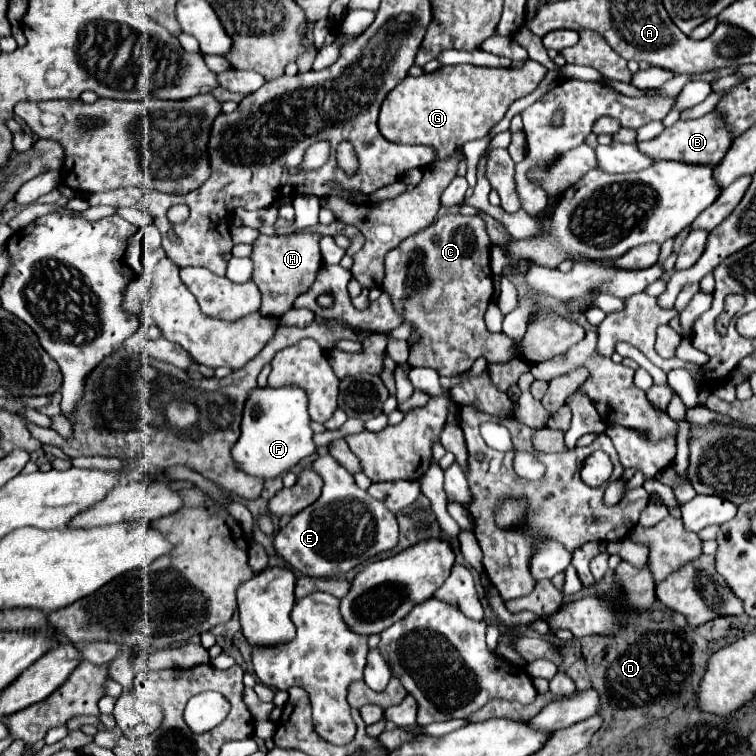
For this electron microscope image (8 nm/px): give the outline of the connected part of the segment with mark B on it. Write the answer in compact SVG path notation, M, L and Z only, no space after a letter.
M712 113L692 119L692 121L676 121L672 127L666 127L658 137L650 141L640 141L638 151L650 159L670 159L670 161L680 161L688 165L716 165L724 153L728 151L732 139L728 139L728 131L720 131L716 127L716 119L712 119Z

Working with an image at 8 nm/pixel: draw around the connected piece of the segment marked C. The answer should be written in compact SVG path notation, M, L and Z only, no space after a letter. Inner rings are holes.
M448 213L386 253L386 275L382 281L382 291L390 295L394 309L402 315L404 323L410 323L414 327L414 333L418 335L418 341L410 347L408 357L408 363L412 367L432 367L438 371L438 375L452 377L468 371L474 359L480 355L486 357L486 361L490 363L504 363L516 358L517 342L504 333L490 333L484 325L484 313L494 295L492 273L488 267L488 247L490 239L484 221L478 215L464 217L460 213Z

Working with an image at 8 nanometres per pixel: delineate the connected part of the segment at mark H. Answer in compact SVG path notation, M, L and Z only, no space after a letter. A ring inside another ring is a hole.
M290 233L284 237L268 237L260 235L252 245L252 263L254 273L252 281L258 285L262 293L262 305L258 309L264 317L282 317L292 309L292 303L298 295L308 291L312 281L316 279L318 269L322 267L322 255L318 247L320 235L316 233Z

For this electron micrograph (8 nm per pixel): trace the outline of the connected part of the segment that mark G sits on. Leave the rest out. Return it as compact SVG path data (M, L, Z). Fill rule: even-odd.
M528 61L524 63L520 69L494 69L494 67L476 67L476 65L444 65L440 69L436 69L434 73L424 73L420 77L406 77L402 79L384 99L382 107L380 107L380 117L378 117L378 127L384 138L394 143L410 144L410 145L430 145L436 147L438 151L438 159L446 159L450 155L458 155L460 159L462 155L462 145L466 141L472 139L482 139L486 137L486 133L492 129L492 125L496 125L508 111L508 107L532 93L538 83L546 77L548 69L536 61Z

